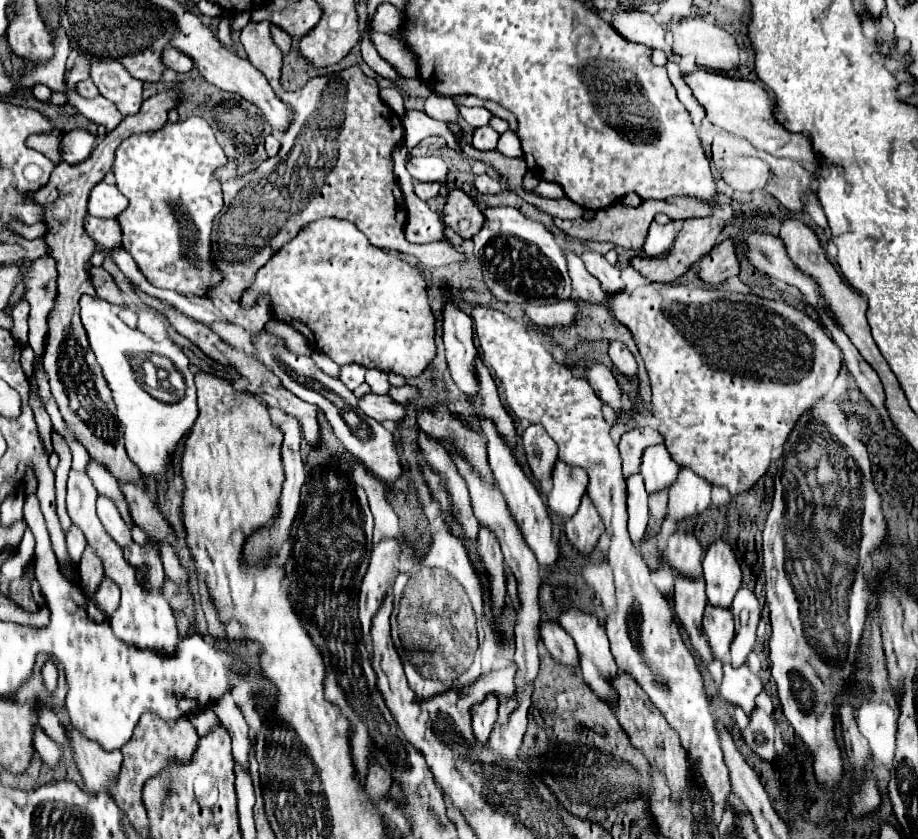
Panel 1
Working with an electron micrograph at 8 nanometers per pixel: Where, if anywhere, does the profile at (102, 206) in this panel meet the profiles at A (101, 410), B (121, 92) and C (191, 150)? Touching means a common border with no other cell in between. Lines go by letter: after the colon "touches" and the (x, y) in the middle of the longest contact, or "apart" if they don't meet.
A: touches (89, 195)
B: apart
C: touches (122, 195)

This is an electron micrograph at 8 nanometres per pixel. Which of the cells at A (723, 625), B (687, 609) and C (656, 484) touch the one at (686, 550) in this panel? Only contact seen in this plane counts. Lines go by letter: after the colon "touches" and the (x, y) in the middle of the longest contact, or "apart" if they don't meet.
A: apart
B: touches (684, 574)
C: apart

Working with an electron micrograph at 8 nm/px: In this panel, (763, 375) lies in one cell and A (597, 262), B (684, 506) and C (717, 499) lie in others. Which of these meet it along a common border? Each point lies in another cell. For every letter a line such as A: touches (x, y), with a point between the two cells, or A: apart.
A: touches (613, 295)
B: touches (697, 475)
C: touches (723, 487)

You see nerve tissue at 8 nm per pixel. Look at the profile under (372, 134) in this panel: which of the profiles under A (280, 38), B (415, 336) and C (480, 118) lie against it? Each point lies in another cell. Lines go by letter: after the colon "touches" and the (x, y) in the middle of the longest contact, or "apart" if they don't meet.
A: touches (274, 40)
B: touches (289, 242)
C: apart

